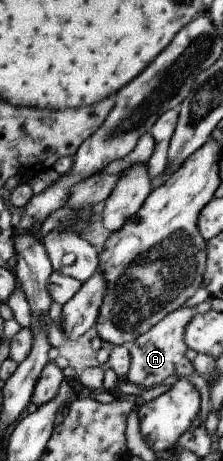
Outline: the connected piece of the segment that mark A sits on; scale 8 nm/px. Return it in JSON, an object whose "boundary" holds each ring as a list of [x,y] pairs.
{"boundary":[[[180,306],[156,322],[152,328],[138,336],[134,341],[124,344],[123,346],[128,350],[130,356],[129,370],[124,380],[139,388],[151,389],[170,380],[190,376],[194,372],[194,366],[184,355],[187,347],[182,340],[182,334],[184,334],[184,328],[194,314],[193,308]]]}

